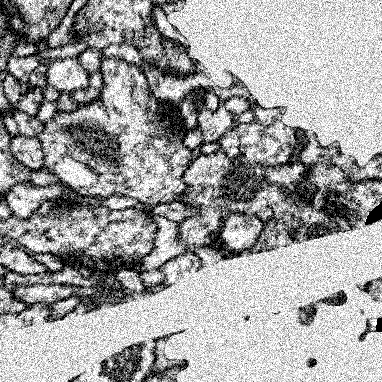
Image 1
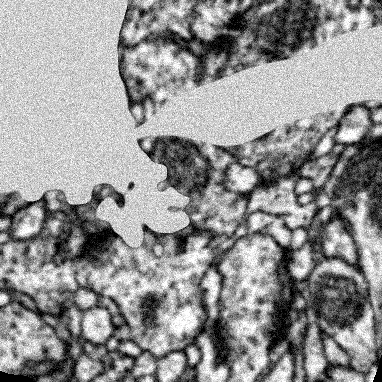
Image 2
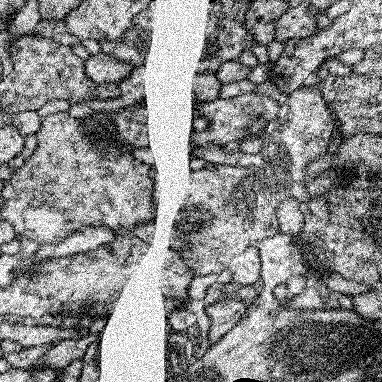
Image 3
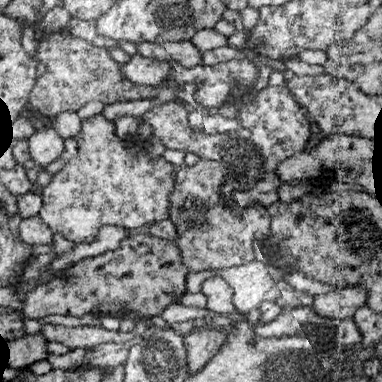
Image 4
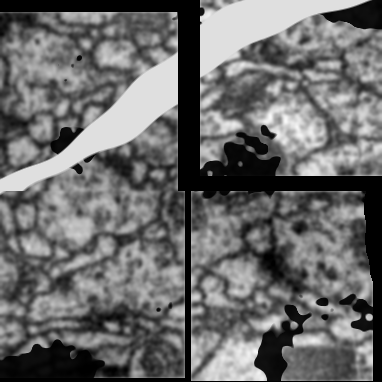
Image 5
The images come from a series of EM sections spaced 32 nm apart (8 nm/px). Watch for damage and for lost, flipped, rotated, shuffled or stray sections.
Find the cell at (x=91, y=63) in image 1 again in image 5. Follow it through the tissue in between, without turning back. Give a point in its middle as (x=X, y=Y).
(x=43, y=128)

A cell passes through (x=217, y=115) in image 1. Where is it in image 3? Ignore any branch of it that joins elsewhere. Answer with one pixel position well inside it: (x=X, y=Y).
(x=251, y=115)

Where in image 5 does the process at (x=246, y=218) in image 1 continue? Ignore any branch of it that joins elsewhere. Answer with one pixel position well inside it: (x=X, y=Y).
(x=259, y=238)

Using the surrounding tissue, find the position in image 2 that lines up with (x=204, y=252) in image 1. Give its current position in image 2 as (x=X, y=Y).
(x=250, y=207)

